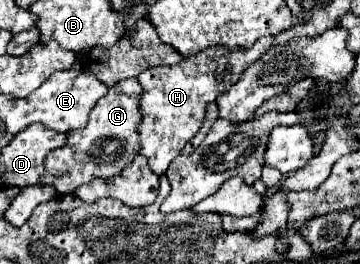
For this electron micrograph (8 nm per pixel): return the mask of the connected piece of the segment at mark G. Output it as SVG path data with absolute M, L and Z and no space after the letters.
M127 78L117 82L117 86L109 88L109 92L97 102L91 110L89 122L81 130L67 132L67 144L49 152L45 160L45 174L41 184L51 184L57 188L59 194L71 194L81 184L91 182L93 178L113 178L121 174L125 166L137 156L139 152L139 122L141 122L141 96L143 88L139 86L137 78Z

